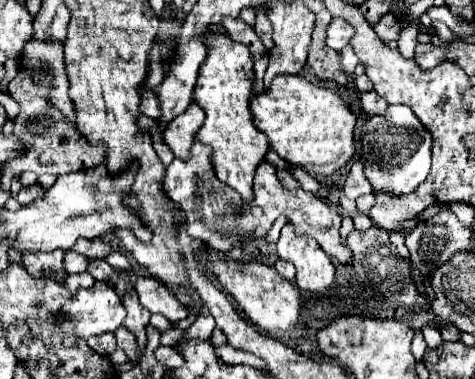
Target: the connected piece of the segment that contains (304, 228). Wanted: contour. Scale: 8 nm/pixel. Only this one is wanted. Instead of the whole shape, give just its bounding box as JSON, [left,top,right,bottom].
[247,162,353,264]

